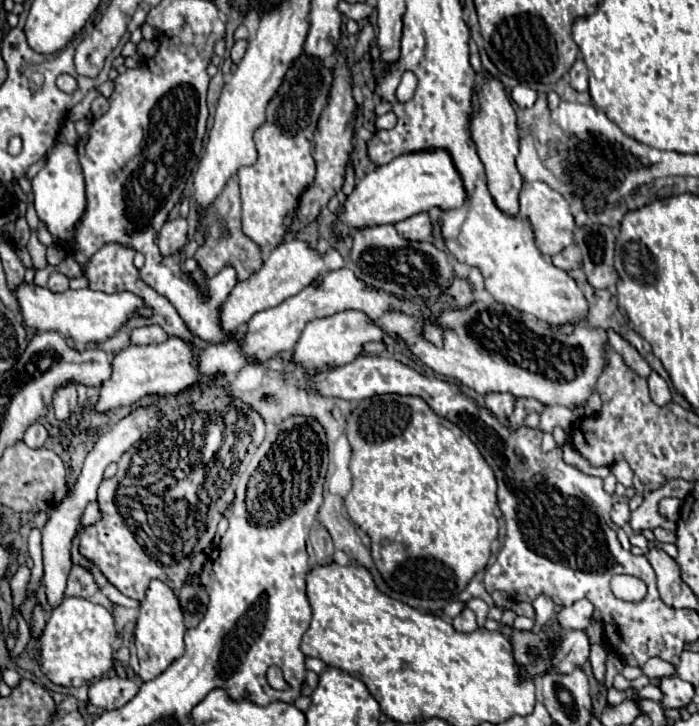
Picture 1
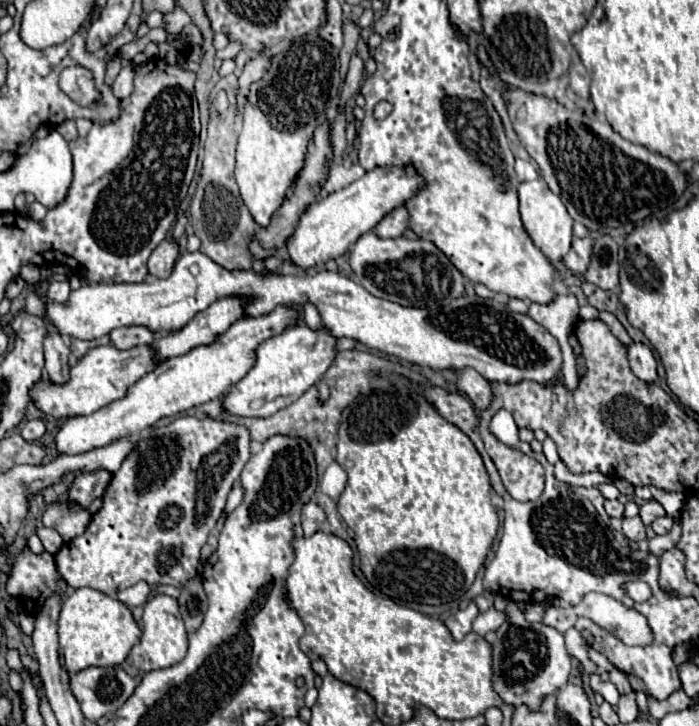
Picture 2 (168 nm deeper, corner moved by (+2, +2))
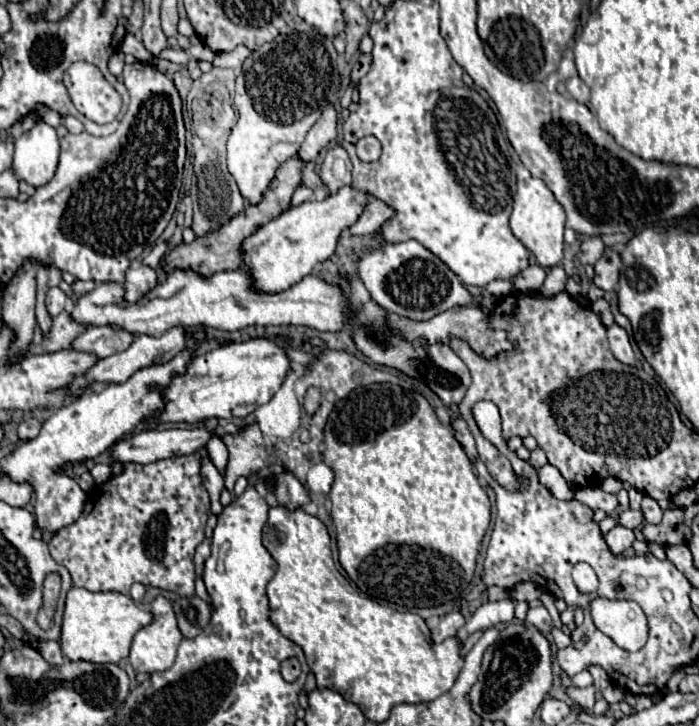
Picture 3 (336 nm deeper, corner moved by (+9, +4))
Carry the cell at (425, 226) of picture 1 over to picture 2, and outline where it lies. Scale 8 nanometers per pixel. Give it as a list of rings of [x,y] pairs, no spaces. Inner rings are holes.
[[[396,207],[374,227],[374,233],[378,237],[400,237],[406,227],[408,227],[408,211],[404,207]]]

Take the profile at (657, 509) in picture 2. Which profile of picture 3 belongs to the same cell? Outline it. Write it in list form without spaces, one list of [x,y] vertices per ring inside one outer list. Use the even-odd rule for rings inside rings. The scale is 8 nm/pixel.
[[[633,509],[621,511],[621,513],[619,513],[619,523],[621,523],[623,527],[637,529],[637,527],[643,525],[643,511],[633,511]]]

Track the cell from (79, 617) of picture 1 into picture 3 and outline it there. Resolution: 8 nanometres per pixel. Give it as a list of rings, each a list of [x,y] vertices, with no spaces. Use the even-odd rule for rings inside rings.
[[[71,587],[65,599],[63,625],[61,625],[61,651],[71,661],[91,661],[91,663],[119,663],[129,657],[133,635],[139,627],[153,621],[153,615],[139,607],[131,597],[123,593],[91,593],[81,587]]]

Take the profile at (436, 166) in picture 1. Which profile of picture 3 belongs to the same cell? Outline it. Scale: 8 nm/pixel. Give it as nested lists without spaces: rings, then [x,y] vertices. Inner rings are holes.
[[[345,185],[339,193],[333,193],[323,201],[305,201],[287,209],[275,221],[269,221],[255,235],[245,239],[243,259],[251,265],[255,289],[265,293],[285,291],[309,275],[317,263],[327,261],[337,249],[341,231],[349,229],[359,219],[359,213],[367,207],[369,197],[369,193]]]

